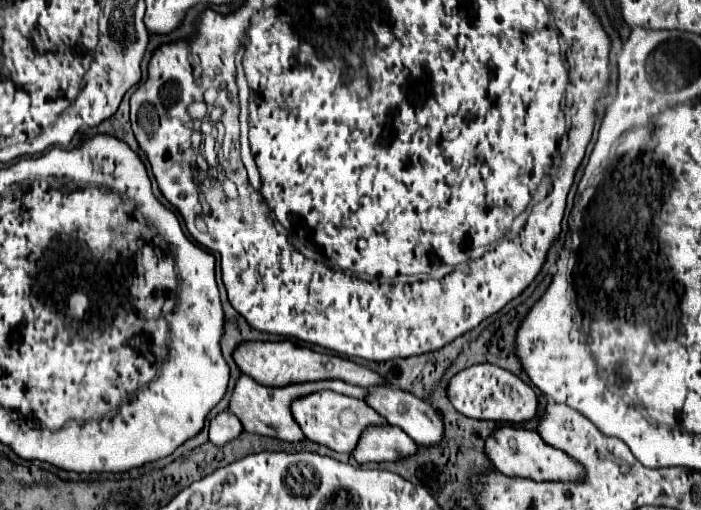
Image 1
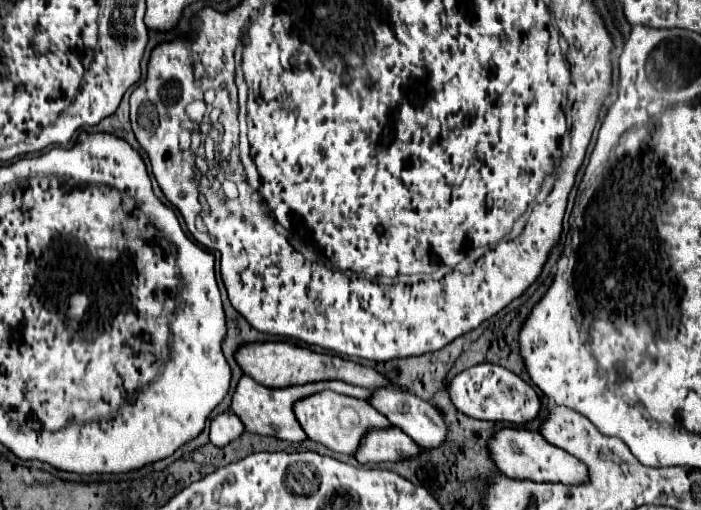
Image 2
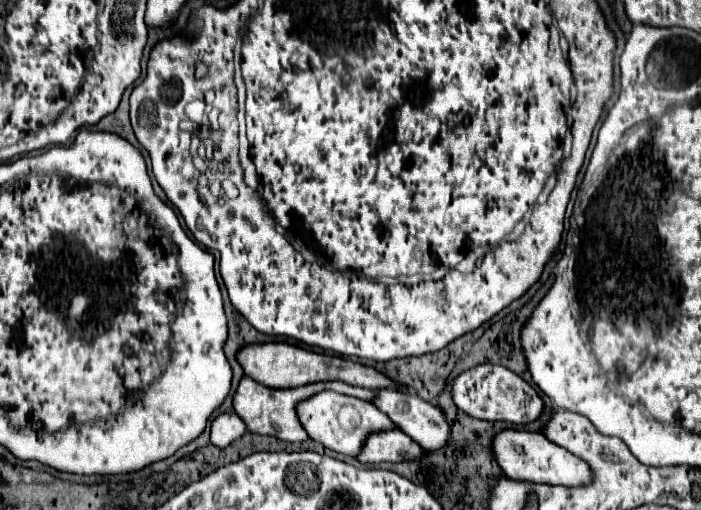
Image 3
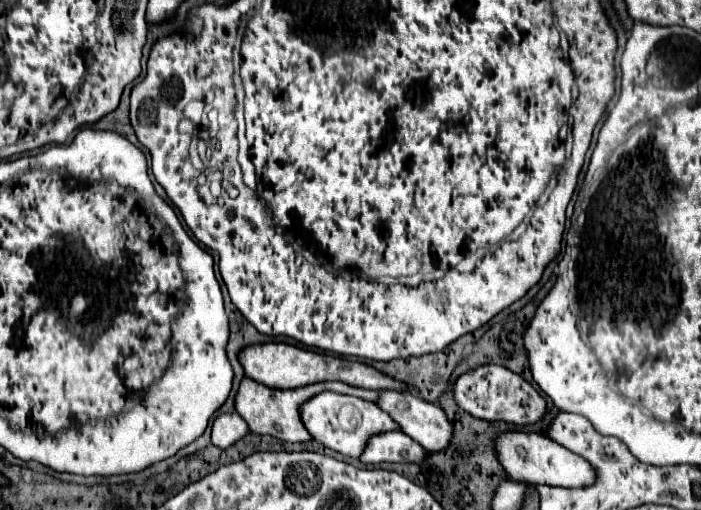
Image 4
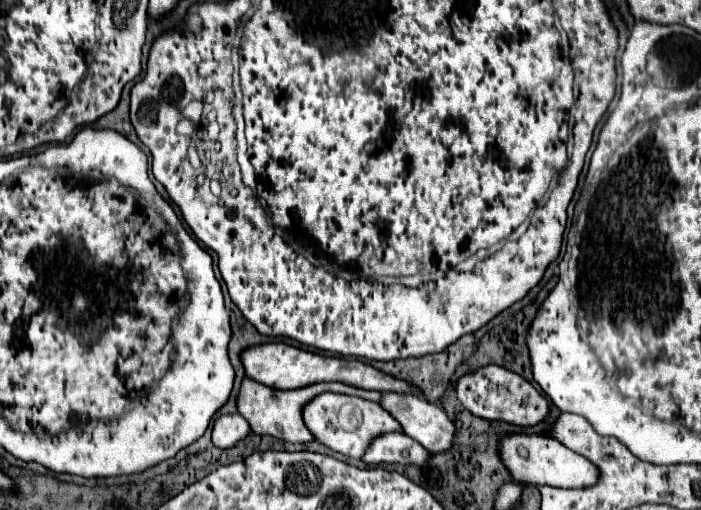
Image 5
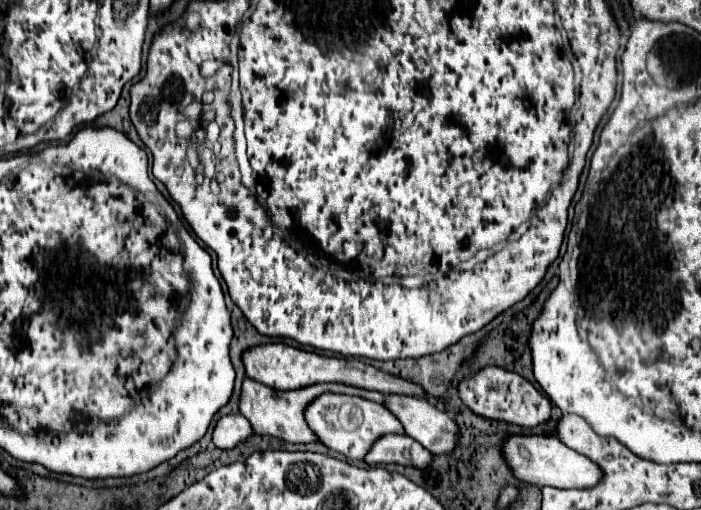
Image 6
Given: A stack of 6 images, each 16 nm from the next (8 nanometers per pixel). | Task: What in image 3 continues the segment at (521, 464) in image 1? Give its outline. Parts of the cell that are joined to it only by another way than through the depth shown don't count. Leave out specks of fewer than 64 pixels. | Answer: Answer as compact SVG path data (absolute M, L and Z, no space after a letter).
M506 430L494 438L494 458L498 460L500 468L512 480L526 480L534 484L554 484L554 486L584 486L592 482L592 470L588 462L580 460L566 448L552 444L538 432L520 432L520 430Z

